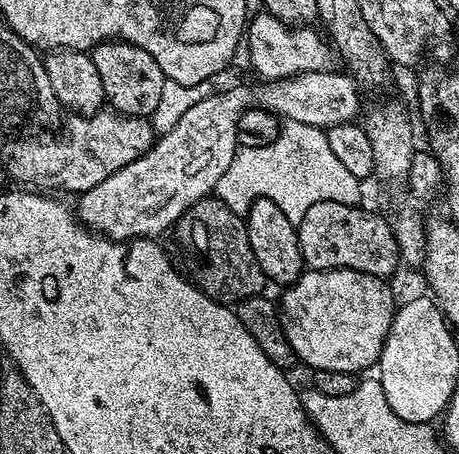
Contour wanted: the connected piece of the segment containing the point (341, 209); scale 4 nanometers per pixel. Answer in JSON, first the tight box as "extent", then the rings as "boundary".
{"extent":[296,202,402,278],"boundary":[[[315,202],[296,226],[306,269],[326,272],[332,268],[350,268],[389,278],[402,263],[392,223],[368,212],[365,206]]]}

